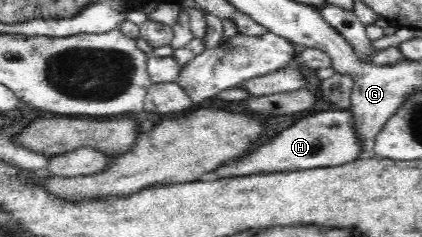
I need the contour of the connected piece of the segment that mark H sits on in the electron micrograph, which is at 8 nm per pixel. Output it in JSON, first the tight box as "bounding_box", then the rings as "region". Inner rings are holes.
{"bounding_box":[216,109,361,179],"region":[[[319,109],[315,114],[302,115],[302,121],[283,129],[274,139],[258,147],[254,153],[240,157],[234,167],[222,165],[216,169],[218,179],[246,177],[256,173],[286,173],[298,169],[344,165],[361,157],[361,141],[357,136],[353,117],[349,109]]]}

